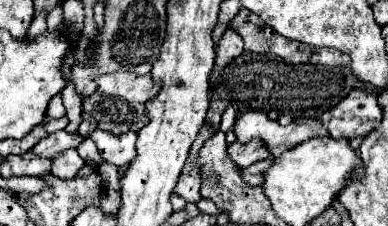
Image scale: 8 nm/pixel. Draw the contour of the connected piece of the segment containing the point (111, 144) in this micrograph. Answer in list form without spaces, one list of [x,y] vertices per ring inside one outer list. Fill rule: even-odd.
[[[94,130],[90,134],[90,138],[96,142],[102,158],[118,168],[126,168],[136,156],[136,148],[134,148],[136,132],[114,136],[114,134],[108,134],[102,130]]]

